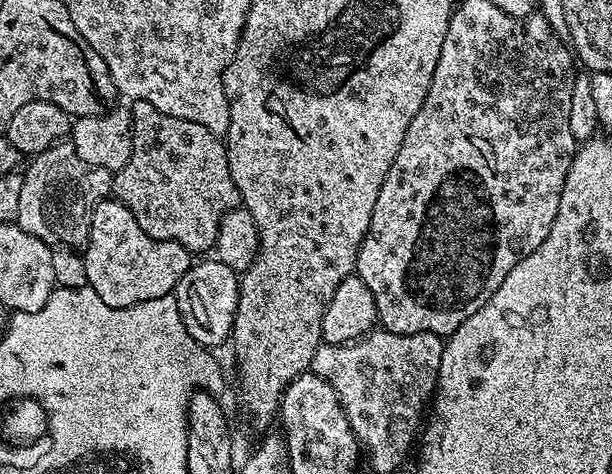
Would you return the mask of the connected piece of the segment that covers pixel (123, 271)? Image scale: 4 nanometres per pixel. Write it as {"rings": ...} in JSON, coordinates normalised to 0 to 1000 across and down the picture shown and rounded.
{"rings":[[[186,416],[163,422],[154,441],[144,508],[134,523],[134,540],[144,586],[142,603],[150,605],[154,618],[160,618],[160,627],[167,627],[167,635],[173,635],[173,643],[181,648],[217,648],[232,635],[255,631],[260,622],[281,622],[291,593],[317,553],[315,540],[297,517],[245,500],[245,492],[239,492],[239,483],[232,483],[225,466],[219,466],[219,449],[212,449],[212,441],[206,441],[206,432],[199,432]]]}

